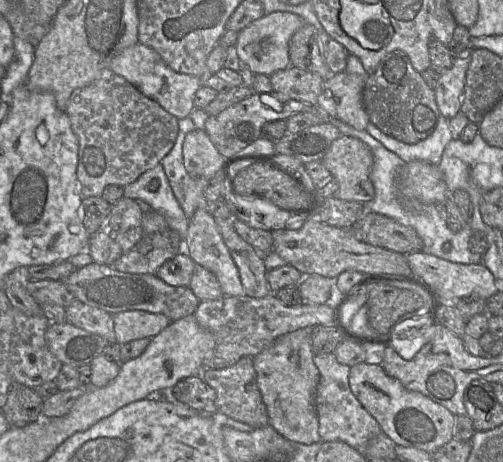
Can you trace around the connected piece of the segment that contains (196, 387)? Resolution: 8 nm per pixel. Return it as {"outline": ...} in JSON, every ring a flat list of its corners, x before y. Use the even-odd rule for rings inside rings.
{"outline":[[202,374,180,380,173,387,173,394,179,402,202,414,214,415,218,411,216,391,203,380]]}

